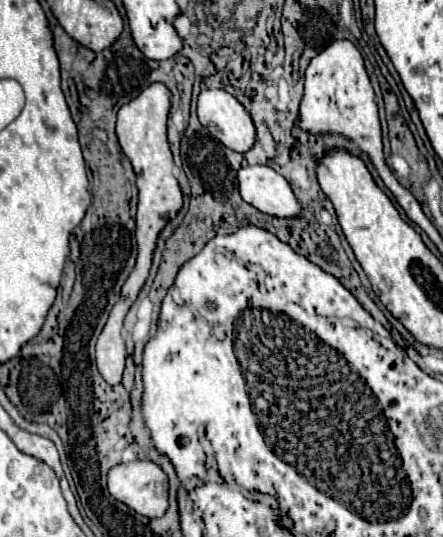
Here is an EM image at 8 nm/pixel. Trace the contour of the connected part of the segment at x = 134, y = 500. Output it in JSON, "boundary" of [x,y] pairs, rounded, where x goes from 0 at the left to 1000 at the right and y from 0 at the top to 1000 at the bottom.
{"boundary":[[[305,857],[305,860],[255,868],[242,886],[242,909],[269,935],[287,939],[296,950],[305,950],[309,957],[323,957],[332,965],[359,965],[381,946],[377,883],[345,857]]]}

